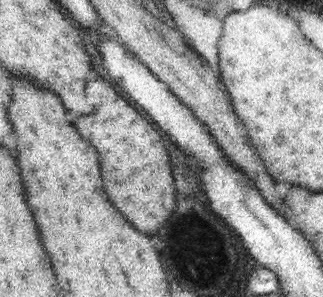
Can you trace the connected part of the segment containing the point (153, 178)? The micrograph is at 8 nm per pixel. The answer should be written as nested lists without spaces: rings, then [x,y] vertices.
[[[94,75],[86,82],[88,102],[93,106],[89,116],[76,118],[74,126],[88,140],[98,156],[104,174],[106,194],[122,216],[146,236],[158,234],[176,208],[173,162],[168,158],[166,144],[152,120],[142,118],[128,101],[101,77]]]

